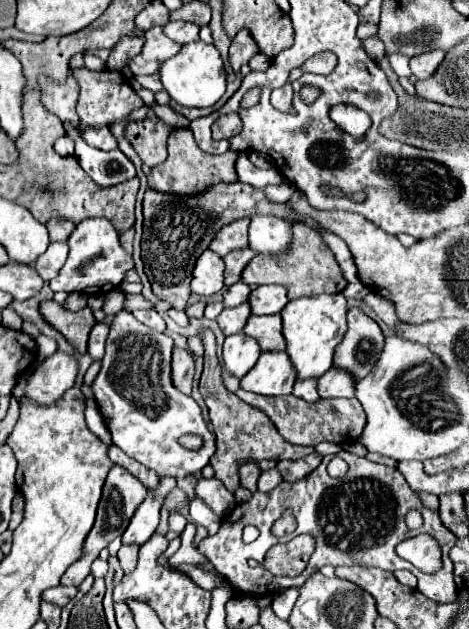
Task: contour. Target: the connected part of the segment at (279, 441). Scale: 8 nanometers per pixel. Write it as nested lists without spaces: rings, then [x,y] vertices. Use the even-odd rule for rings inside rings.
[[[204,328],[200,330],[200,340],[204,344],[204,370],[200,376],[198,390],[210,410],[210,422],[214,426],[214,436],[216,436],[216,454],[210,460],[210,466],[214,468],[214,476],[226,486],[228,492],[234,494],[238,488],[238,468],[240,460],[300,460],[302,456],[310,454],[314,448],[312,446],[294,446],[286,442],[276,430],[274,424],[264,416],[264,412],[248,406],[242,402],[236,394],[228,392],[222,384],[220,378],[220,364],[216,358],[216,336],[212,330]]]

